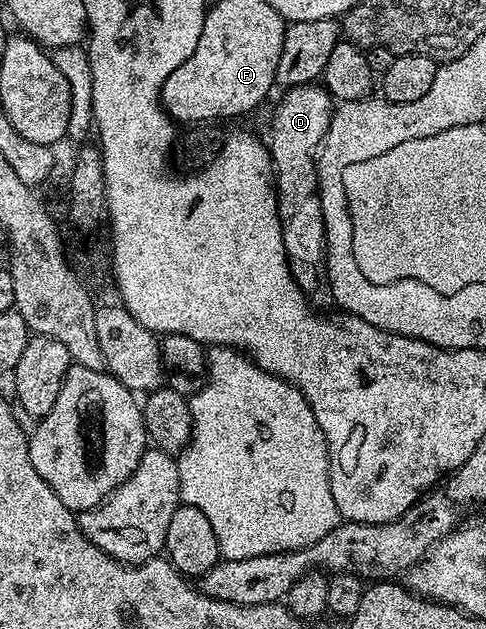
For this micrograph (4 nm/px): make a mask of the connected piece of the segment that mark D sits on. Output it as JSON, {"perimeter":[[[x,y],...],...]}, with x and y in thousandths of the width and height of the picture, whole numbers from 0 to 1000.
{"perimeter":[[[656,134],[601,137],[584,149],[578,165],[566,175],[562,210],[553,218],[572,337],[582,337],[574,345],[580,386],[586,388],[599,436],[632,479],[648,491],[673,493],[691,479],[675,442],[671,347],[658,321],[648,321],[632,308],[640,299],[654,299],[654,246],[681,196],[685,157],[671,138]]]}

